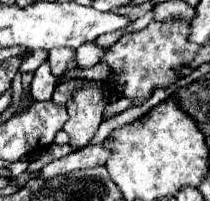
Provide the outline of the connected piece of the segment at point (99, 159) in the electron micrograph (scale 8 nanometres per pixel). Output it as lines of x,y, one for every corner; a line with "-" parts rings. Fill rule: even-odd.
87,145
81,151
75,151
75,153
67,155
67,157
63,157
63,159
51,161
49,165
45,165
39,171
39,177
41,179
53,179
53,177
59,177
59,175
67,175
71,171
77,171
77,169
99,167
99,165
105,165
107,155
109,155
109,151
105,147
101,147
101,145

